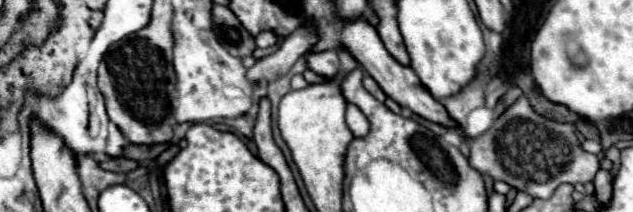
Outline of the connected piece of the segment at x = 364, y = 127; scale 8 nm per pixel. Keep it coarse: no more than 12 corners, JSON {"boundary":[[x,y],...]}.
{"boundary":[[361,110],[347,116],[347,126],[353,136],[365,136],[369,122]]}

